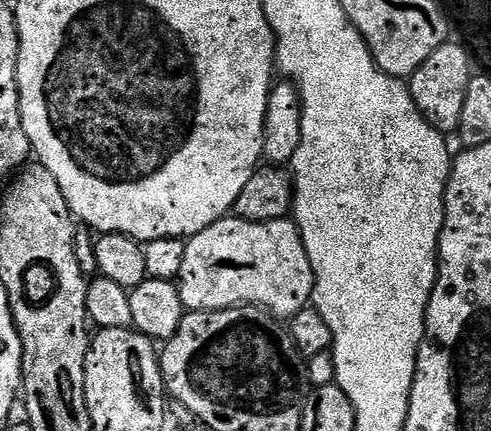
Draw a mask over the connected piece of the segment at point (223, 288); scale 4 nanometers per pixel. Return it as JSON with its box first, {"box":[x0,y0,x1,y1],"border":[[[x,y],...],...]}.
{"box":[179,218,313,318],"border":[[[222,218],[216,220],[211,226],[207,226],[199,234],[188,237],[185,246],[185,257],[181,267],[179,277],[179,287],[181,289],[181,300],[185,303],[186,309],[191,312],[214,312],[224,308],[236,308],[238,306],[256,306],[264,308],[266,312],[278,318],[291,318],[297,312],[310,307],[313,298],[313,271],[311,262],[307,258],[307,250],[301,241],[301,231],[298,230],[296,223],[292,219],[272,220],[266,224],[253,224],[250,220],[239,220],[236,218]]]}

